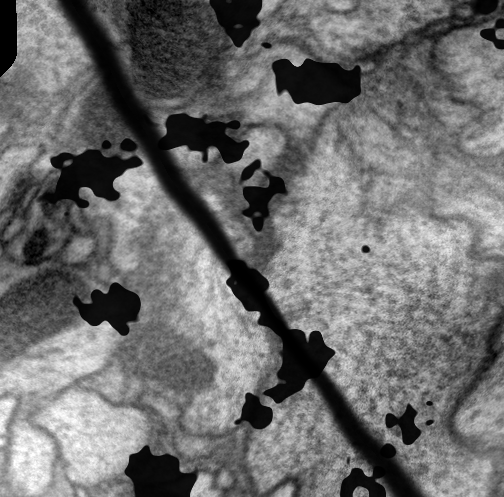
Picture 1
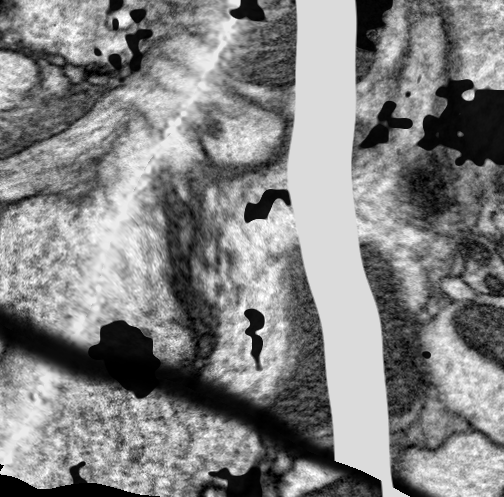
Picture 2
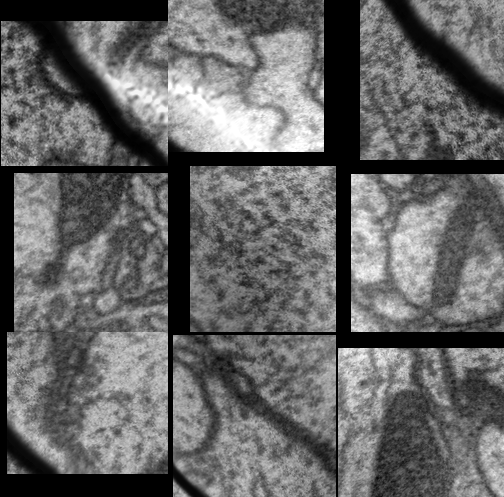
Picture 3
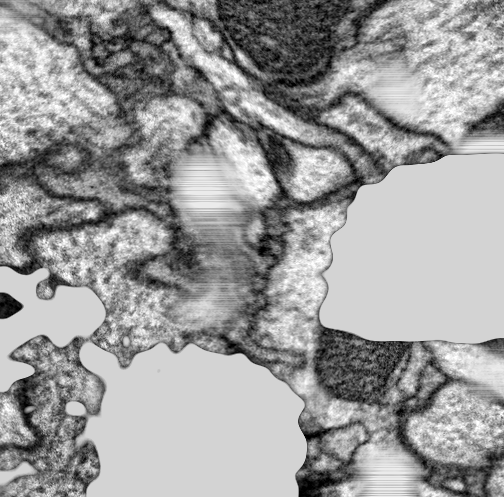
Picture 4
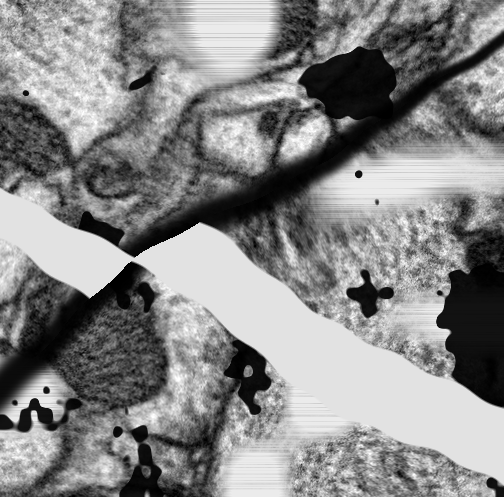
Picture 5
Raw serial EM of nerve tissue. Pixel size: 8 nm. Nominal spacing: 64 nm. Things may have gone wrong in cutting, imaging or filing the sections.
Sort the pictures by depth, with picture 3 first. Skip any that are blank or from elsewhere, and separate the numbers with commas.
3, 1, 2, 5, 4

